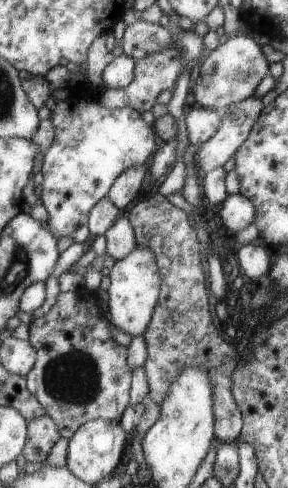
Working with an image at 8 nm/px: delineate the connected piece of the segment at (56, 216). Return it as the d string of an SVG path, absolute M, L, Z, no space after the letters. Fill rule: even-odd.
M87 86L67 87L68 97L57 103L55 112L50 114L56 136L47 145L46 154L41 163L43 182L41 184L40 203L49 212L48 228L57 239L68 237L73 243L84 243L89 238L88 219L91 208L106 197L113 182L121 172L132 167L148 164L151 157L159 148L159 142L155 141L153 126L148 126L142 114L127 109L107 109L98 104L99 97L92 95L79 95L80 90L87 90Z

